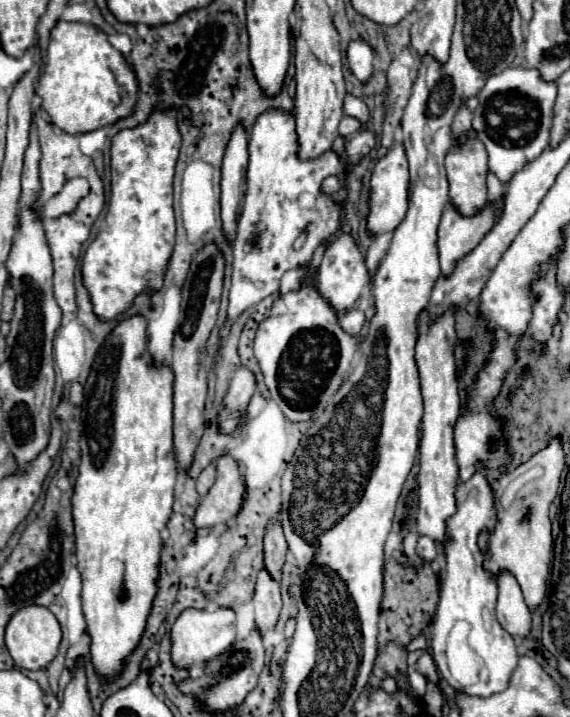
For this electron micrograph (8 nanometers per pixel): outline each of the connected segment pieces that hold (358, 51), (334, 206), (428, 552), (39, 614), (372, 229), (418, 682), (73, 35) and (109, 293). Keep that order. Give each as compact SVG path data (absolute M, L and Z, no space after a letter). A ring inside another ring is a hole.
M352 41L348 45L348 65L352 73L366 83L374 69L374 51L366 41Z
M266 109L254 123L252 135L248 141L248 189L246 189L246 203L242 215L238 219L236 239L234 239L234 265L232 265L232 287L230 287L230 307L228 307L228 321L226 327L220 331L222 337L228 335L230 323L248 307L260 303L264 297L278 293L280 279L288 269L304 267L312 261L314 251L324 241L332 239L332 235L340 229L340 221L344 215L344 205L348 201L348 187L342 187L336 193L324 193L322 181L328 175L344 175L346 165L342 163L340 155L330 149L326 155L318 159L302 161L298 159L298 135L294 125L294 113L284 109ZM306 233L306 243L300 251L294 249L294 241Z
M420 535L418 537L418 545L416 545L416 553L418 553L420 559L432 561L436 557L436 543L434 543L434 539L430 539L426 535Z
M38 605L22 607L10 617L10 623L6 625L6 647L16 665L22 669L44 669L56 657L60 639L62 639L60 625L54 613L46 607Z
M396 145L394 149L388 151L386 157L382 157L370 177L370 213L366 221L366 231L370 237L384 235L388 231L394 231L402 219L406 217L408 209L408 163L404 155L404 147Z
M412 651L408 655L408 691L416 699L424 697L424 691L426 691L426 677L416 671L416 661L418 661L420 653L422 651Z
M58 21L50 33L46 67L36 85L36 93L42 97L42 109L48 113L50 121L62 131L76 135L76 133L86 133L86 131L112 125L118 119L132 115L134 105L138 101L138 81L130 65L124 61L122 53L108 43L104 31L88 23Z
M174 109L168 113L152 111L146 123L134 129L122 129L112 137L112 193L106 227L90 243L82 265L84 285L90 291L94 313L104 321L126 311L142 289L162 287L176 235L172 185L178 151L180 133ZM146 271L154 271L156 277L146 281Z

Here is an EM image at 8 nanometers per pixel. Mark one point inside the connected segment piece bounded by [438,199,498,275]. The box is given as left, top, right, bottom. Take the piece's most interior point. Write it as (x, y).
(457, 234)

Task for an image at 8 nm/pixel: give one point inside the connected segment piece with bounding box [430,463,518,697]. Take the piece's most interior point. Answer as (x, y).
(474, 654)

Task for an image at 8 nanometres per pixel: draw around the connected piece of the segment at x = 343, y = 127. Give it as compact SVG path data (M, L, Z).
M344 117L342 121L340 121L340 135L342 137L352 137L352 135L356 135L358 131L362 129L362 123L358 123L358 119L354 119L354 117Z

